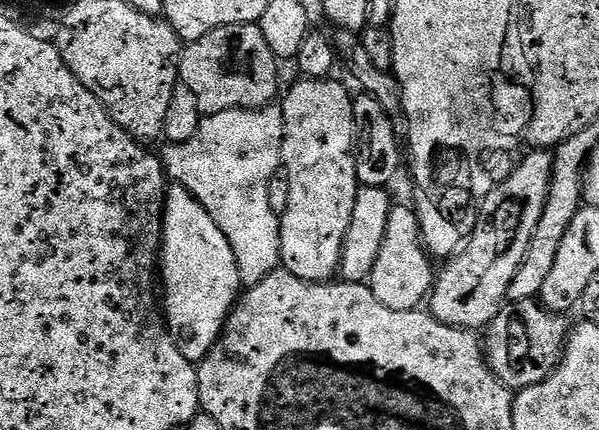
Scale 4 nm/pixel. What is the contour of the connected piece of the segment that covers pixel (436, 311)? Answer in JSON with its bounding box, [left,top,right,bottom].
[428,149,554,331]

